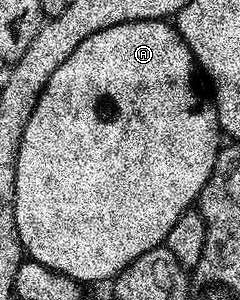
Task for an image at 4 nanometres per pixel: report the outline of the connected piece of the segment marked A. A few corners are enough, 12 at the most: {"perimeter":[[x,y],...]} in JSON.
{"perimeter":[[161,19],[90,35],[16,160],[31,260],[111,282],[222,148]]}

